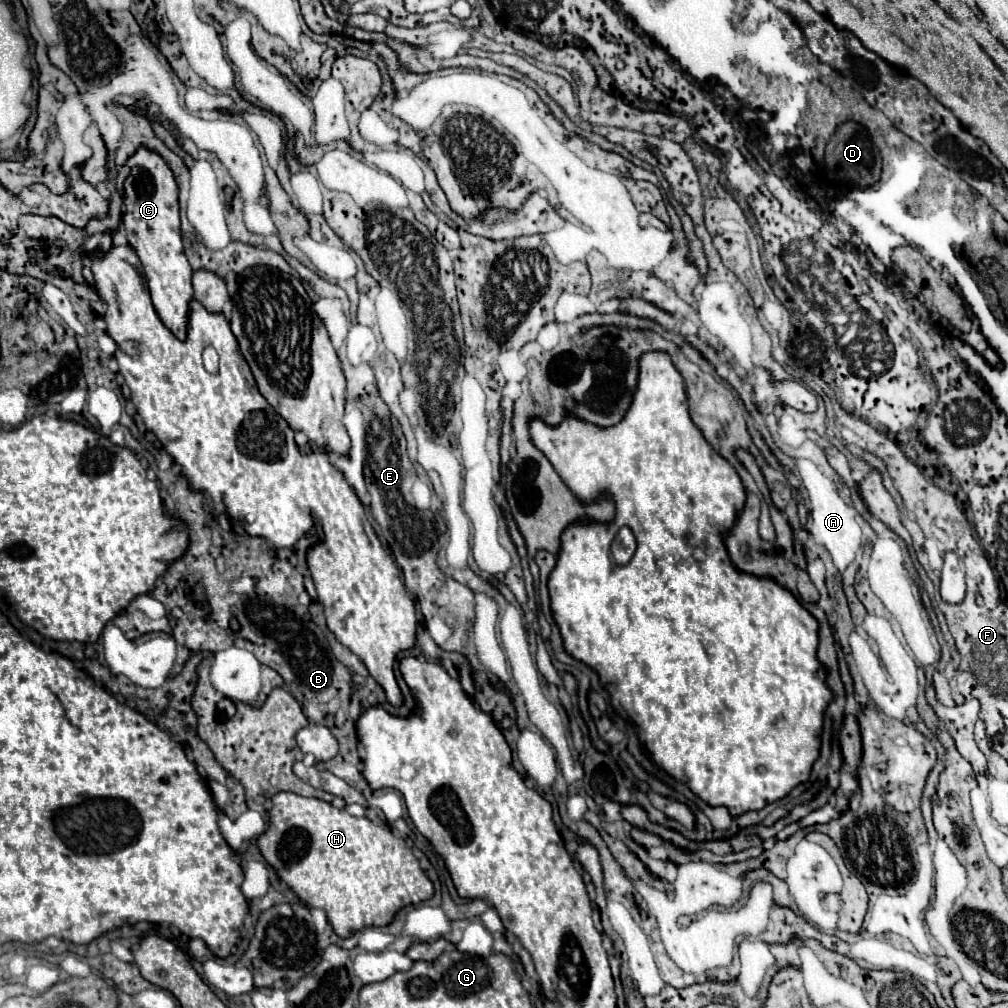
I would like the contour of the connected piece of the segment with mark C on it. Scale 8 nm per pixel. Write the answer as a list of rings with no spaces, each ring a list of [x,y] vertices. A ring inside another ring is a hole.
[[[143,146],[133,156],[127,158],[127,168],[131,172],[125,178],[123,186],[125,188],[123,224],[129,230],[129,244],[141,258],[145,280],[159,318],[177,338],[185,338],[189,300],[193,298],[193,286],[191,286],[193,268],[189,266],[187,256],[183,252],[183,240],[179,228],[179,202],[177,202],[179,188],[175,176],[167,166],[167,162],[157,152],[151,152]]]

